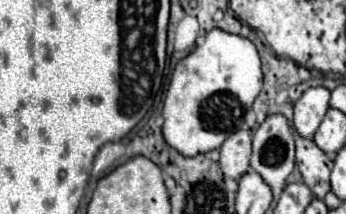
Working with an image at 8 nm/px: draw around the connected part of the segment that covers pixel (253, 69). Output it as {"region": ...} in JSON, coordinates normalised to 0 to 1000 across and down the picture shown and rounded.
{"region":[[[618,131],[538,271],[526,271],[491,374],[468,542],[474,654],[526,729],[572,729],[636,692],[694,598],[711,598],[711,523],[757,421],[757,308],[740,215],[688,159]]]}

